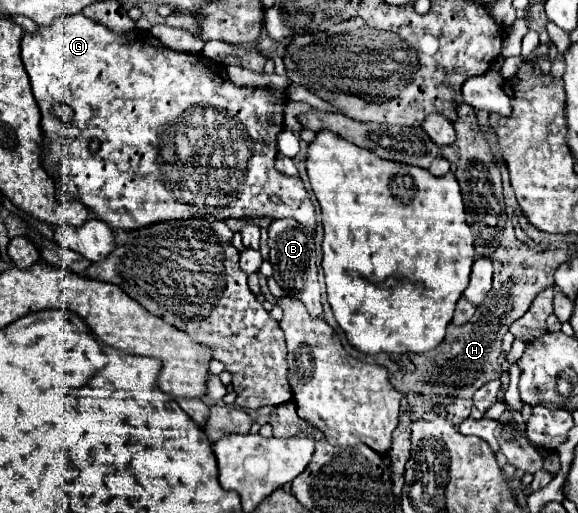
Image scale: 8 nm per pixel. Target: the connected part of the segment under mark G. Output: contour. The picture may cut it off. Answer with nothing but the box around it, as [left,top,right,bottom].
[22,16,316,232]

